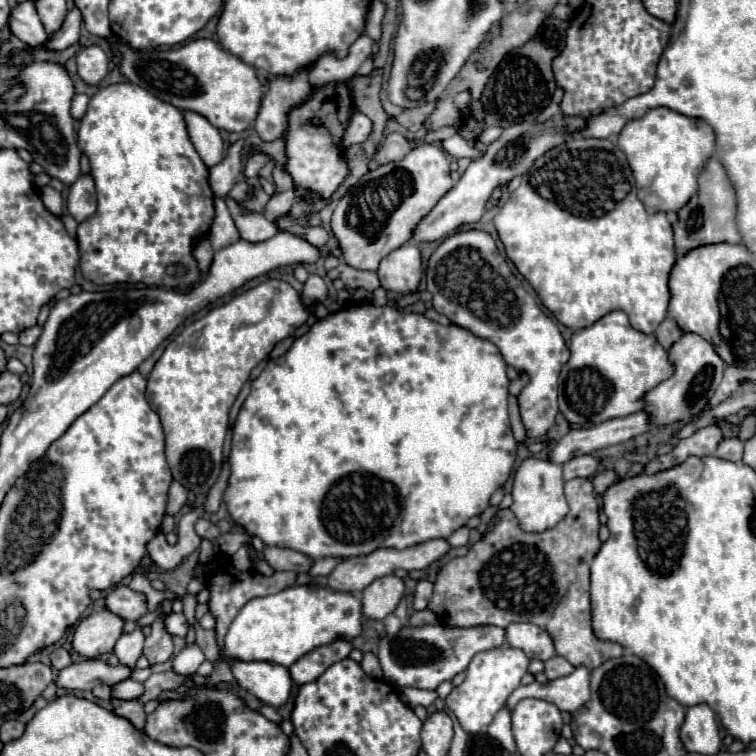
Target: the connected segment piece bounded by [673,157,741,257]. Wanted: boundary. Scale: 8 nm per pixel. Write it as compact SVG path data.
M711 157L707 165L701 171L699 177L699 193L691 197L687 207L677 211L677 221L673 223L675 231L675 249L677 255L685 255L701 245L713 245L713 243L741 243L741 235L737 233L735 225L735 197L733 197L733 185L723 169L723 165Z

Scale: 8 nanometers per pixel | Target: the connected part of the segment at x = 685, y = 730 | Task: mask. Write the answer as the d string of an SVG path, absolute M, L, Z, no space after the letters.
M695 705L687 709L687 717L681 727L681 741L689 753L715 755L721 749L719 727L709 705Z

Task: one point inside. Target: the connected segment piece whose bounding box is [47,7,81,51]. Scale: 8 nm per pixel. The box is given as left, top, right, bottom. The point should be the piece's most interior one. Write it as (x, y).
(68, 34)

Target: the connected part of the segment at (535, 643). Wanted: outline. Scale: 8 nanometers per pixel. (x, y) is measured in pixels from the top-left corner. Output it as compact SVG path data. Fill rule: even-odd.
M513 623L513 625L509 625L505 639L507 639L509 647L523 649L529 659L547 661L555 655L551 635L545 629L541 629L533 623Z

